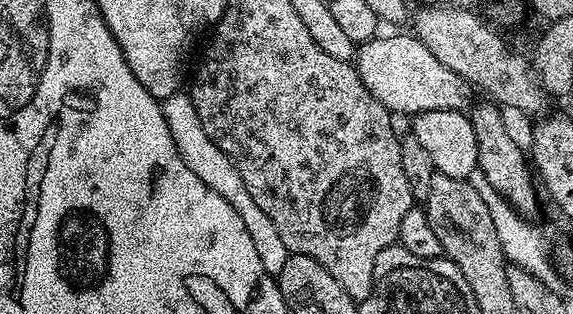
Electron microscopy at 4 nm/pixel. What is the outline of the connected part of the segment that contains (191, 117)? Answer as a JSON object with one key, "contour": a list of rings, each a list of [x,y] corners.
{"contour":[[[173,97],[167,100],[166,125],[170,125],[170,133],[174,137],[174,145],[182,161],[186,161],[186,165],[190,165],[190,169],[198,173],[198,177],[202,177],[202,181],[210,189],[214,189],[214,193],[226,197],[226,201],[234,205],[238,217],[242,217],[242,225],[246,225],[246,233],[250,233],[250,238],[254,241],[254,249],[258,249],[258,257],[262,257],[262,269],[266,269],[266,273],[273,277],[279,276],[280,267],[286,265],[290,253],[286,245],[280,243],[278,229],[274,229],[270,217],[266,217],[266,213],[262,213],[262,209],[254,205],[254,197],[246,193],[246,185],[242,185],[238,169],[230,161],[230,157],[226,157],[222,149],[218,149],[218,145],[214,145],[214,141],[208,138],[206,132],[200,130],[198,109],[192,107],[191,98],[180,98]]]}

